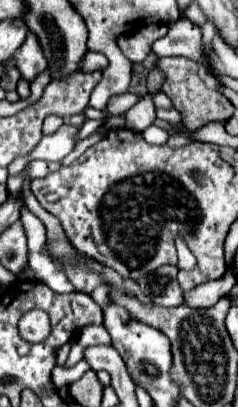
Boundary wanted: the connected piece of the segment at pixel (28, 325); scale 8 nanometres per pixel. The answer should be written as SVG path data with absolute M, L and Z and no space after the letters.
M31 310L19 320L19 334L27 342L43 342L49 336L49 316L43 310Z

